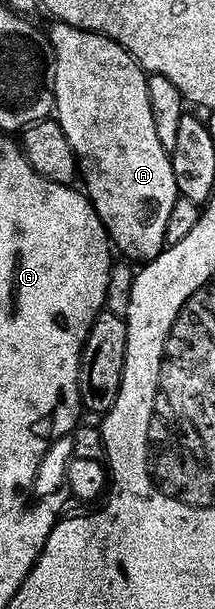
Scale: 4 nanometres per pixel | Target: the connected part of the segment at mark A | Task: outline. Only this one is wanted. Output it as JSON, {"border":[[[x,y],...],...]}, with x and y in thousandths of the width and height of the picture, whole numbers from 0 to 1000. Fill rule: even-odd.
{"border":[[[251,34],[223,51],[223,69],[251,92],[251,181],[247,187],[270,197],[279,212],[298,212],[298,225],[316,225],[316,238],[335,238],[358,279],[372,282],[372,294],[400,299],[395,319],[409,322],[423,337],[447,343],[465,363],[493,373],[493,383],[512,388],[516,401],[572,412],[581,424],[605,429],[660,425],[693,429],[716,425],[777,404],[772,378],[781,376],[781,355],[800,350],[800,337],[819,337],[833,327],[819,291],[800,284],[791,269],[791,250],[777,241],[744,238],[744,225],[726,225],[726,199],[707,199],[707,172],[688,166],[688,128],[684,118],[623,97],[619,90],[577,74],[558,74],[540,64],[474,56],[470,51],[395,51],[386,44],[326,41],[284,34]]]}

